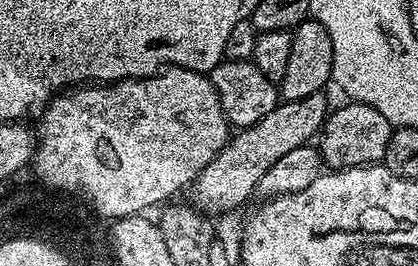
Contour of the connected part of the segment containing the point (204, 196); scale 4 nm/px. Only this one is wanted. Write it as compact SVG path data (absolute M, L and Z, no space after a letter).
M317 92L302 100L282 101L278 106L275 106L273 112L263 116L257 124L242 127L237 133L234 133L223 146L221 152L195 178L191 192L193 192L194 200L192 199L192 201L197 210L209 216L216 216L215 214L223 214L239 207L251 194L253 196L259 187L261 176L277 160L281 160L281 157L285 156L290 149L310 143L318 135L329 113L329 105L327 106L324 96L324 93Z

